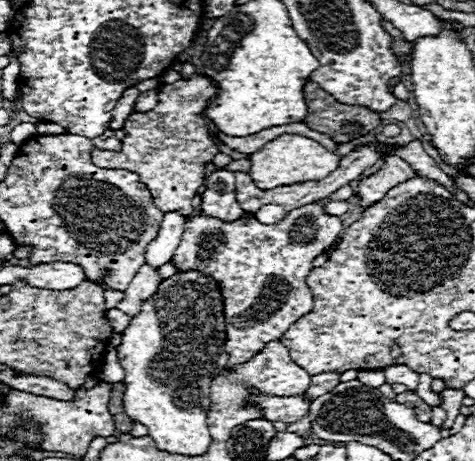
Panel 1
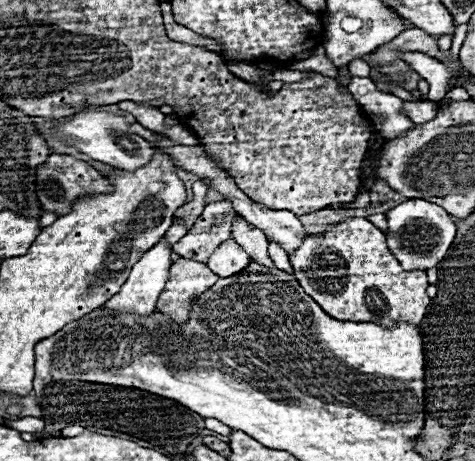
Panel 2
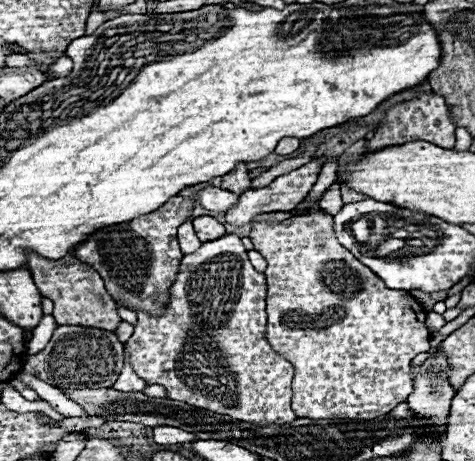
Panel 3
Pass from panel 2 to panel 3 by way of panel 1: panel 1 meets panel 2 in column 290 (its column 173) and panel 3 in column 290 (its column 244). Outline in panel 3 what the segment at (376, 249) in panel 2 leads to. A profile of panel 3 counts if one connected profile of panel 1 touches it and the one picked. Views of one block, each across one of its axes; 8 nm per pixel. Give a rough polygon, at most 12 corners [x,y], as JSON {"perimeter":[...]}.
{"perimeter":[[254,222],[298,418],[412,394],[426,310],[332,236]]}

